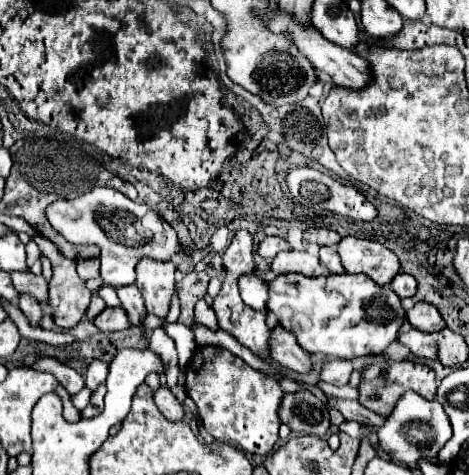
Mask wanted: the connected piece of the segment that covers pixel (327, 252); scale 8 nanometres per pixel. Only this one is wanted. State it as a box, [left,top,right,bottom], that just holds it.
[320,247,344,273]

